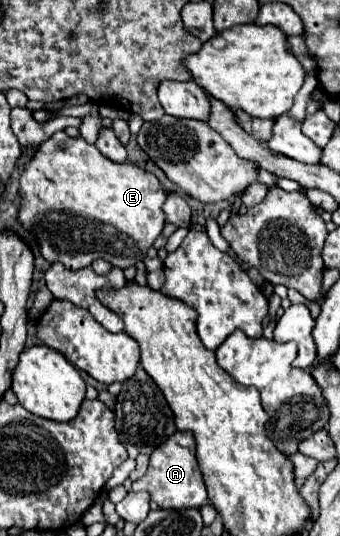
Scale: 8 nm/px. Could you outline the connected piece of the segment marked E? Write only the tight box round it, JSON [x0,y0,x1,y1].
[19,131,167,269]

